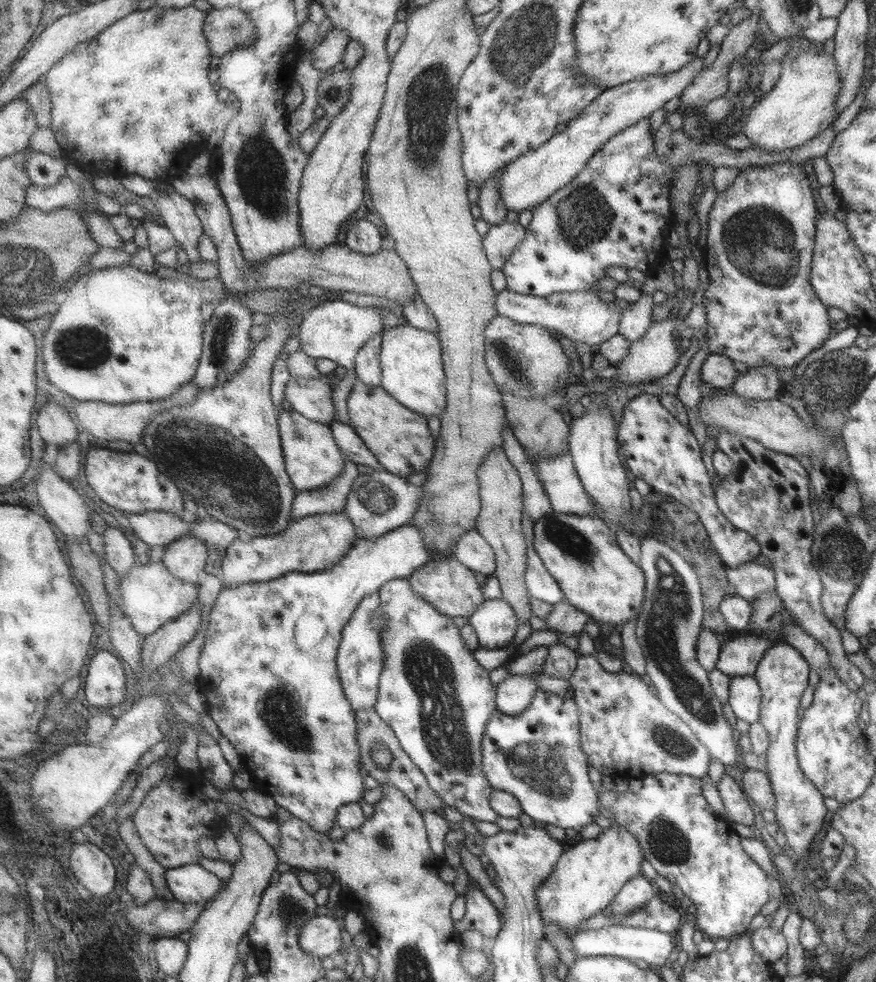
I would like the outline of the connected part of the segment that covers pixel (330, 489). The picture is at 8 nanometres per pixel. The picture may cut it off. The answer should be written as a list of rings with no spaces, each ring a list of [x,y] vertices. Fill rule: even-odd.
[[[345,456],[342,461],[343,470],[328,485],[315,490],[296,490],[291,506],[292,519],[342,511],[353,479],[358,475],[354,462]]]

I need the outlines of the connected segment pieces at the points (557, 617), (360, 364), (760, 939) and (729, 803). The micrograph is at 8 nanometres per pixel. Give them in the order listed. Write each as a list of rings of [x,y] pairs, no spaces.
[[[564,598],[552,605],[551,613],[545,619],[545,626],[563,632],[567,636],[575,636],[584,630],[590,617],[569,604]]]
[[[381,333],[373,335],[355,355],[353,368],[357,381],[365,386],[380,386],[379,354],[381,346]]]
[[[764,924],[749,932],[753,953],[759,955],[763,961],[772,964],[786,954],[787,944],[781,931]]]
[[[723,773],[719,782],[714,783],[720,799],[725,808],[728,819],[733,823],[739,823],[749,828],[754,827],[753,813],[747,803],[747,795],[738,788],[731,776]]]

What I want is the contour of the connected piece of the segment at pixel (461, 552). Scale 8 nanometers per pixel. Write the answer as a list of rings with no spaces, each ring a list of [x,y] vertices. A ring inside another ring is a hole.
[[[474,528],[460,534],[452,556],[480,578],[491,575],[496,565],[492,548]]]

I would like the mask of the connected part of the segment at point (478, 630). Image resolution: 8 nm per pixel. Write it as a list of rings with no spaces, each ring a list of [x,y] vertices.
[[[485,599],[468,619],[478,646],[484,649],[506,647],[517,630],[513,609],[503,599]]]

